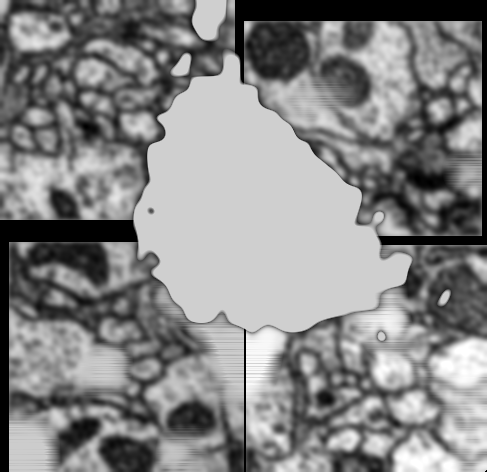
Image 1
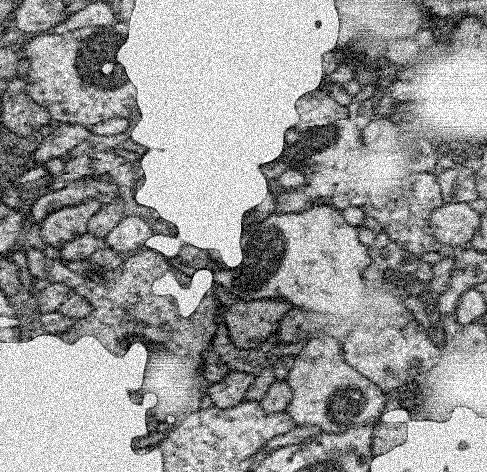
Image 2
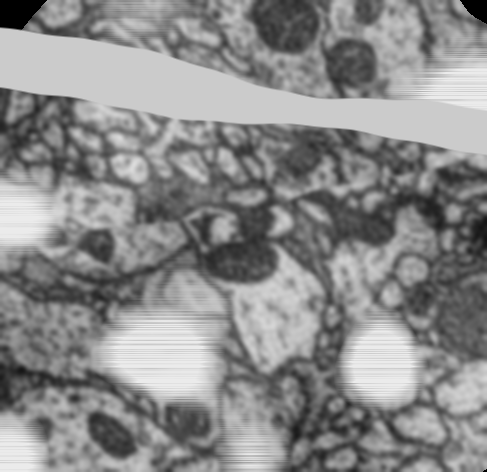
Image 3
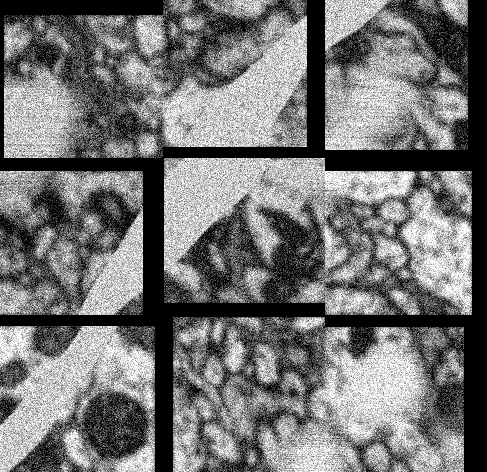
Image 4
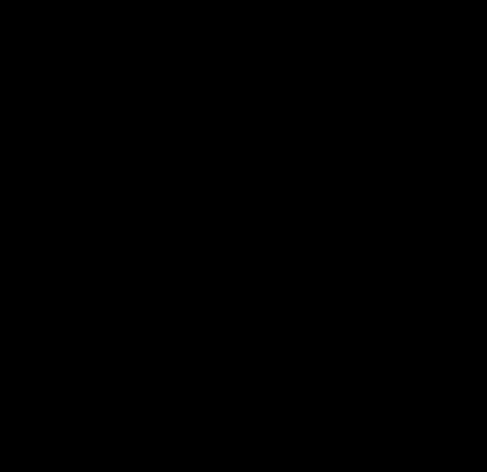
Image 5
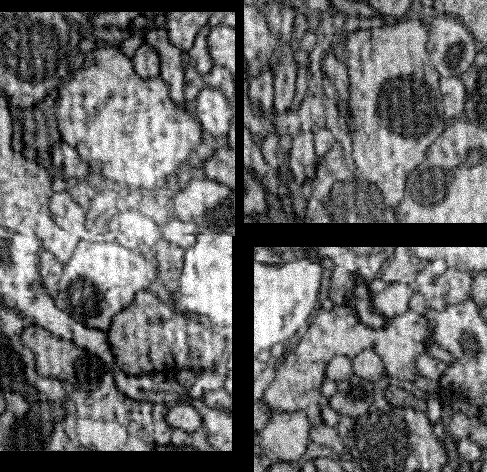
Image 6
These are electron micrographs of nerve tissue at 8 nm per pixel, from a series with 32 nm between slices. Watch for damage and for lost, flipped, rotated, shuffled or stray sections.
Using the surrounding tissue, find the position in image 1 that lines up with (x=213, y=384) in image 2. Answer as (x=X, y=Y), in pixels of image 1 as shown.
(x=112, y=313)

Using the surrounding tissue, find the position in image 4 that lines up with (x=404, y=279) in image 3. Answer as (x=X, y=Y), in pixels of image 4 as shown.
(x=129, y=150)

